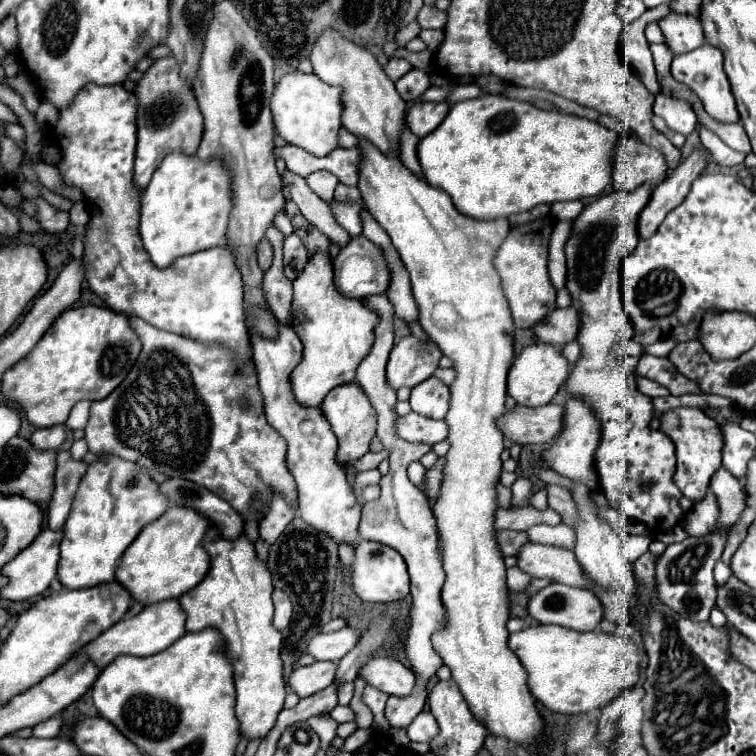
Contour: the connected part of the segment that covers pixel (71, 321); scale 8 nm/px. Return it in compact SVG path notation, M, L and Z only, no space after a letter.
M93 304L69 308L55 318L53 326L49 326L49 330L37 342L37 346L3 374L3 382L1 382L3 394L25 408L27 420L35 428L57 426L67 420L71 408L77 402L107 398L129 374L139 352L141 352L141 340L133 332L129 318L125 314L117 314L105 306L93 306Z

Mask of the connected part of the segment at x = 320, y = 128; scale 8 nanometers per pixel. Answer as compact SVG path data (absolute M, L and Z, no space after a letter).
M291 72L283 76L271 96L271 112L273 112L273 122L279 136L285 142L299 146L315 156L331 154L339 146L337 138L339 138L341 114L343 114L341 94L343 94L343 88L329 86L315 74Z

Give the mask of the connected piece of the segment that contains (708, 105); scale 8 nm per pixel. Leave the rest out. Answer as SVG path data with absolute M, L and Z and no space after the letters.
M703 44L683 56L675 56L671 62L671 74L675 80L689 86L701 98L703 108L709 116L713 116L721 122L737 122L739 120L739 112L735 108L735 98L731 94L729 80L723 72L723 52L719 48Z

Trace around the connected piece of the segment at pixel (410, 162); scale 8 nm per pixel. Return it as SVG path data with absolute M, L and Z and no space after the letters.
M405 128L401 134L401 162L411 172L415 172L415 176L423 178L423 170L421 170L421 164L417 160L417 144L419 144L419 138L415 134L411 134L409 128Z

